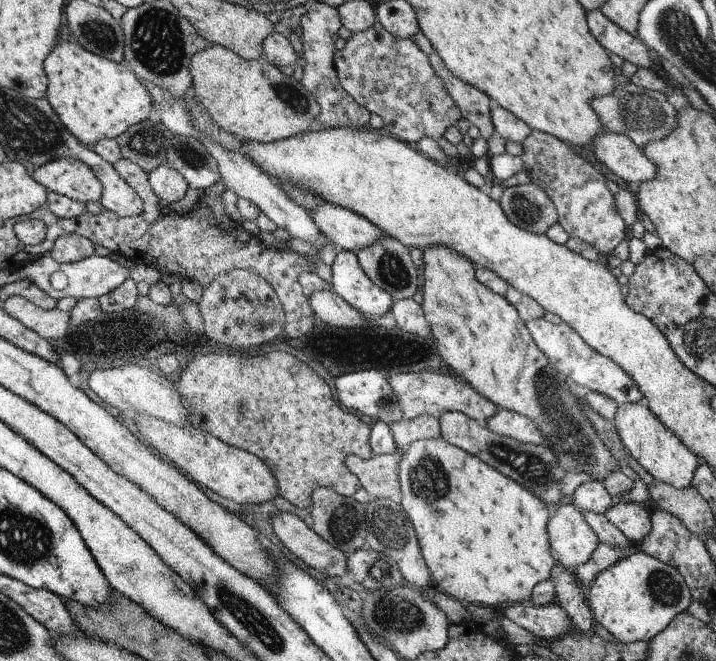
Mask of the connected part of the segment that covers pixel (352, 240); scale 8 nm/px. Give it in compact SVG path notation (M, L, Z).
M328 201L308 209L307 213L318 230L339 250L359 251L388 236L362 215Z

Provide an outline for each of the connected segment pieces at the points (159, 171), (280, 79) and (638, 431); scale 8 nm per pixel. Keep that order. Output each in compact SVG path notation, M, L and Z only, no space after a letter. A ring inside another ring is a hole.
M168 164L160 165L149 172L149 183L156 193L158 200L167 204L182 200L189 186L186 186L187 179L180 171L170 167Z
M210 44L193 57L192 91L211 119L230 134L246 141L273 143L306 134L316 124L321 106L302 81L282 73L264 57L249 61L228 47Z
M624 403L617 407L615 427L628 453L656 480L678 490L689 487L700 459L643 403Z

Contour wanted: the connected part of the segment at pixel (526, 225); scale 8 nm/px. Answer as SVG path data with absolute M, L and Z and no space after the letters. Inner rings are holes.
M533 182L506 187L499 204L513 225L530 232L544 234L558 220L550 196Z

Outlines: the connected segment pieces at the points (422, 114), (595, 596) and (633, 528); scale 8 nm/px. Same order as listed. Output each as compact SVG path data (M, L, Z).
M376 22L367 31L353 33L346 45L335 52L335 69L344 90L368 112L375 112L385 123L386 132L405 143L430 137L439 141L449 126L456 126L462 118L461 110L446 90L443 80L432 68L429 56L416 44L414 38L401 39L392 36L380 23Z
M644 551L634 552L601 572L590 584L586 597L594 621L625 643L651 641L692 602L690 589L678 570Z
M628 500L614 502L605 515L630 542L642 542L651 529L651 516L640 503Z

